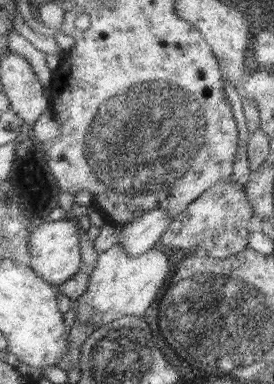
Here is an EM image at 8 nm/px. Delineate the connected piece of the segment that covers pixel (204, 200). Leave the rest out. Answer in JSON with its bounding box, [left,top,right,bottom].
[159,178,254,259]

